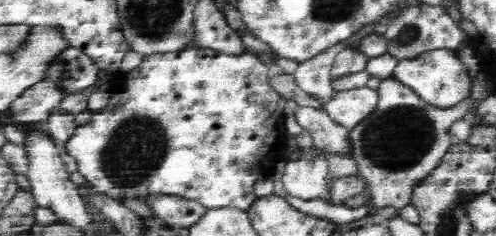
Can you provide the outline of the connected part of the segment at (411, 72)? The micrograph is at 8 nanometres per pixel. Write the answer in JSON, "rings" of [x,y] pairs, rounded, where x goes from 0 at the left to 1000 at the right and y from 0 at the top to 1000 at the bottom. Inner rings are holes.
{"rings":[[[901,208],[853,216],[833,250],[802,254],[788,331],[829,373],[845,415],[877,458],[913,453],[942,419],[952,360],[942,280],[925,250],[919,216]]]}

